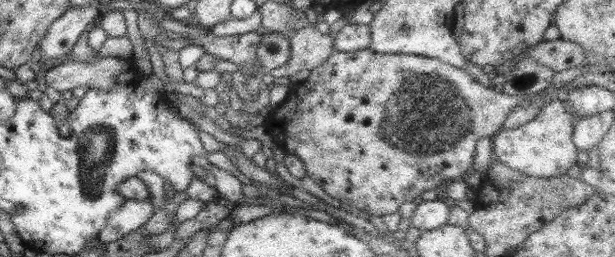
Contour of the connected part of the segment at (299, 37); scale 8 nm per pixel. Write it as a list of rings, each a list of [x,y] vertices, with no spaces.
[[[314,26],[294,31],[289,43],[290,58],[282,66],[272,69],[276,78],[289,77],[301,70],[312,70],[322,64],[332,51],[336,51],[333,37],[321,34]]]

